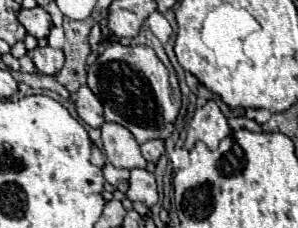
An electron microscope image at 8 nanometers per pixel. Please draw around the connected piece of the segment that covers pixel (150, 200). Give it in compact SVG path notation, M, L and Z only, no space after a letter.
M132 169L128 185L130 187L126 191L126 197L130 201L140 201L146 207L152 207L158 201L156 179L154 179L154 175L150 171L146 171L146 169Z

